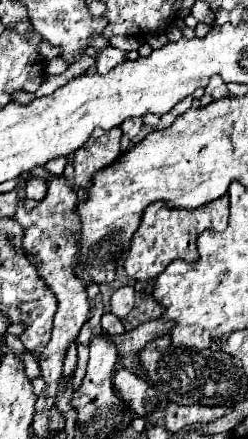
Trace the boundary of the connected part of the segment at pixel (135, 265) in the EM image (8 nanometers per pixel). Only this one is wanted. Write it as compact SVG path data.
M228 195L198 209L178 209L178 207L168 207L164 201L156 201L148 205L142 213L142 221L132 237L124 269L128 277L136 281L156 279L162 273L162 269L166 269L176 259L184 259L190 263L198 259L198 249L196 249L198 233L206 229L222 231L226 229L226 225L228 225Z

